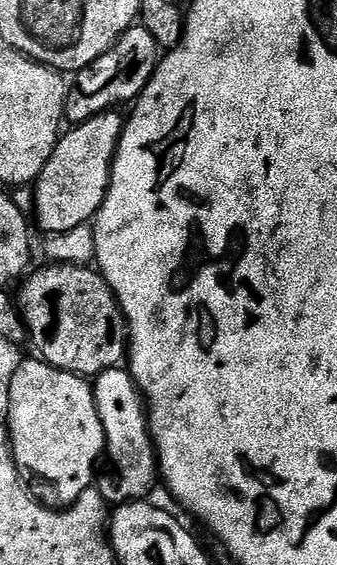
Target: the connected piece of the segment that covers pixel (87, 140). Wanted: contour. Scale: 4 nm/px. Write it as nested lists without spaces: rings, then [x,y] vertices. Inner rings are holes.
[[[106,111],[77,123],[65,131],[49,157],[38,181],[34,184],[33,213],[39,226],[47,235],[67,234],[89,223],[96,215],[110,187],[111,165],[115,149],[125,126],[119,111]]]

